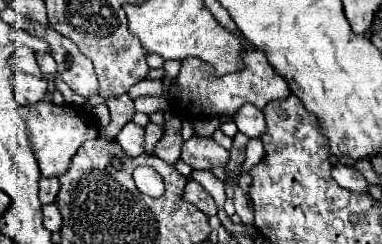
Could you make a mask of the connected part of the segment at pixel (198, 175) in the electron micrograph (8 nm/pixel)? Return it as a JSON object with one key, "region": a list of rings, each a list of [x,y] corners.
{"region":[[[192,170],[192,180],[200,182],[200,184],[210,192],[210,196],[214,198],[218,210],[222,212],[222,210],[224,210],[224,200],[226,200],[226,194],[224,194],[224,182],[218,180],[218,178],[214,176],[212,170]]]}

